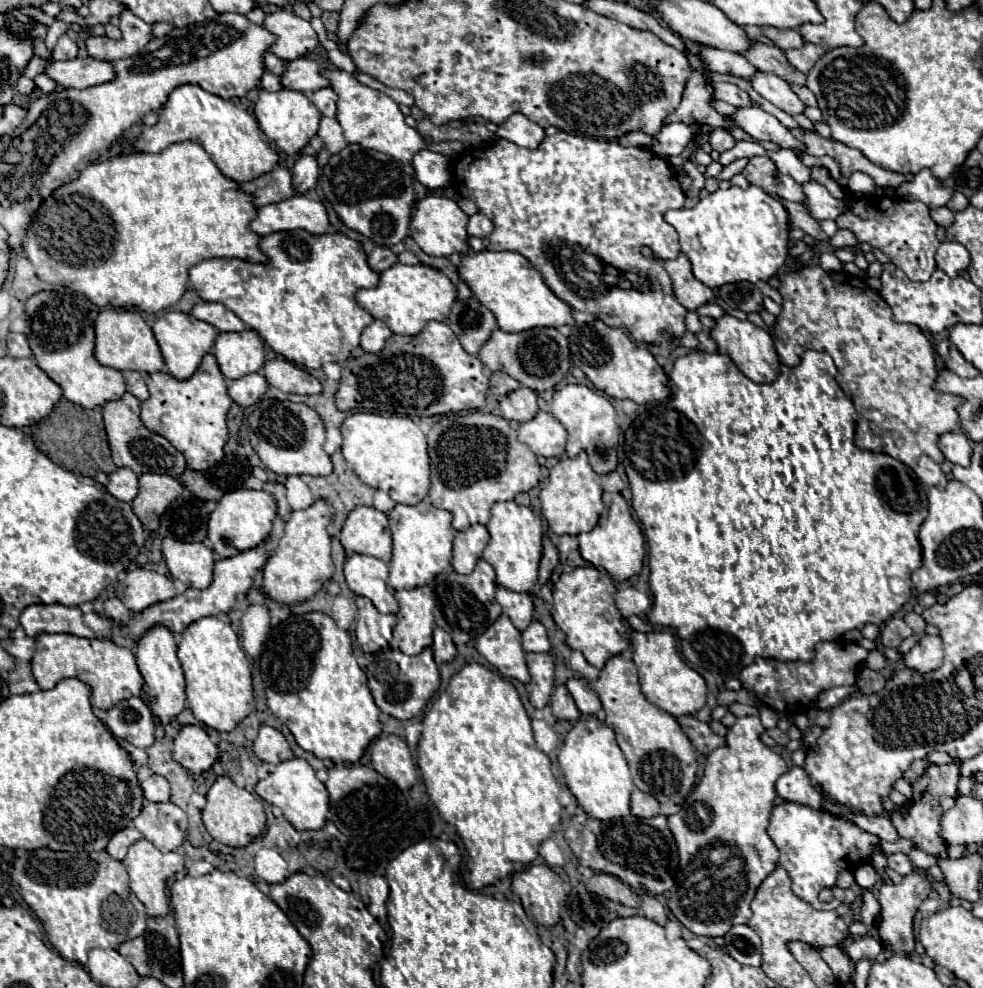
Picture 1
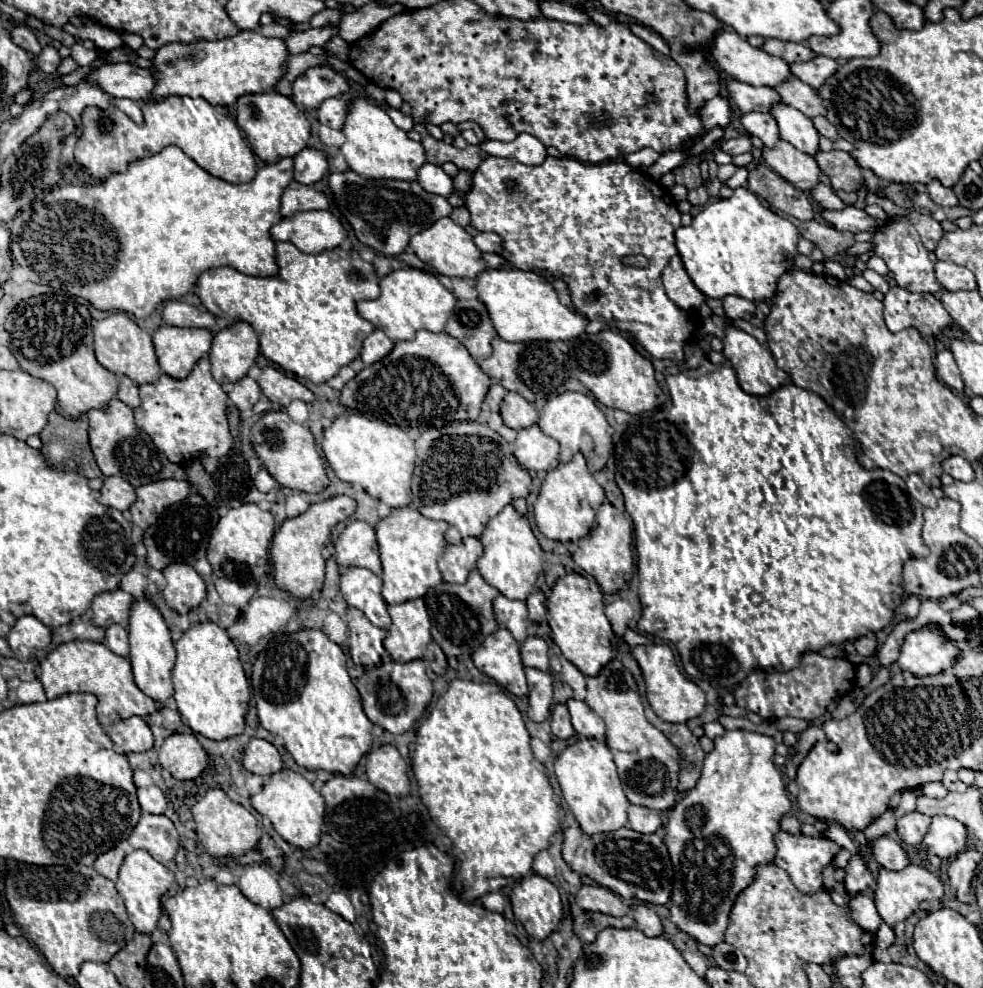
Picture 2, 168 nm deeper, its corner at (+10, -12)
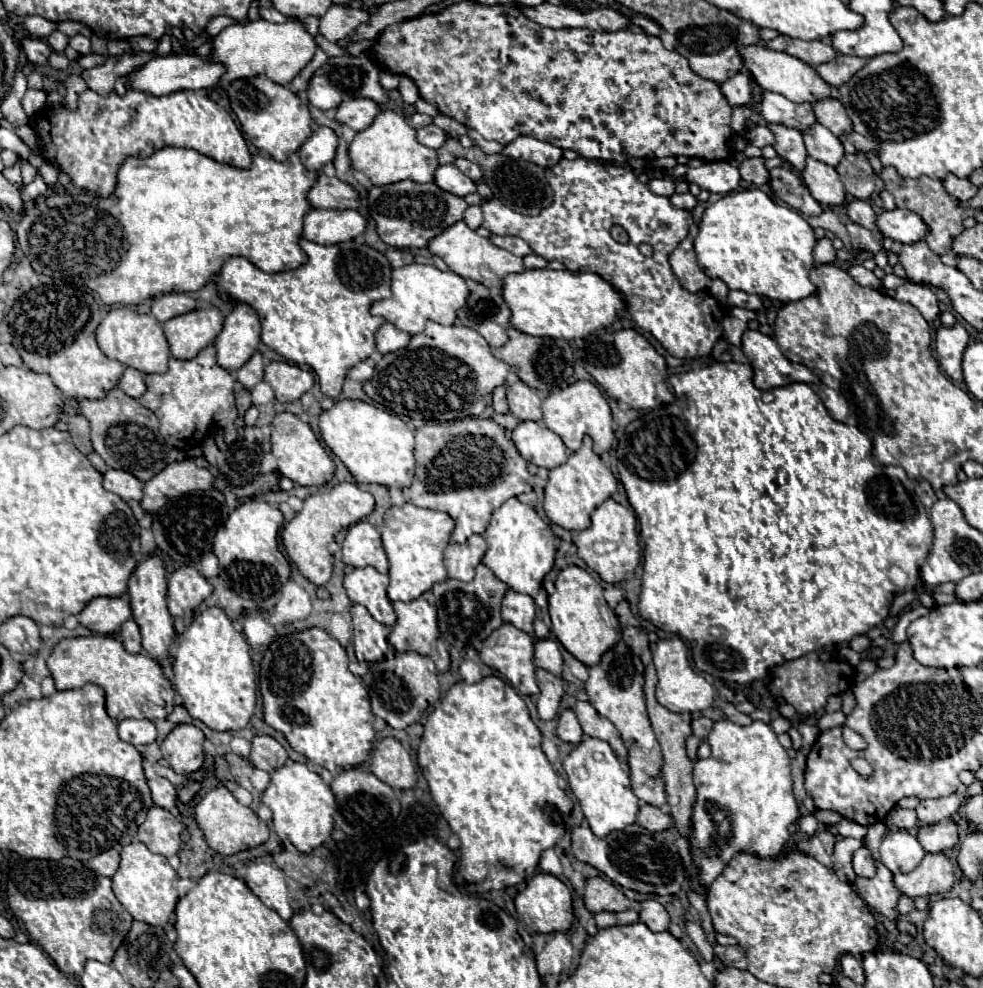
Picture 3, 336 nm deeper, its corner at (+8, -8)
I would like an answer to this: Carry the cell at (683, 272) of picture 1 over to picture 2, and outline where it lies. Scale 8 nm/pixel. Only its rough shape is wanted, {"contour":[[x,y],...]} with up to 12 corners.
{"contour":[[678,255],[662,271],[666,295],[684,311],[706,297],[692,285]]}

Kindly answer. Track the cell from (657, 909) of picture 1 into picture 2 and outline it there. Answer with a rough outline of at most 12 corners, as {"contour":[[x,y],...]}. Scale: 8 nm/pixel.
{"contour":[[634,905],[636,929],[662,935],[662,923],[648,905]]}

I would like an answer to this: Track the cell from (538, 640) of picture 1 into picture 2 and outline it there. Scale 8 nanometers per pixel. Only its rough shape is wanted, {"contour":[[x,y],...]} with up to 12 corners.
{"contour":[[540,637],[520,645],[522,663],[548,671],[548,645]]}

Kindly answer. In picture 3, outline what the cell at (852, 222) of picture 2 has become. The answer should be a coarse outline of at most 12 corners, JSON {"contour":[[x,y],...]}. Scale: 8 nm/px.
{"contour":[[908,209],[884,211],[876,227],[900,243],[924,241],[928,225]]}

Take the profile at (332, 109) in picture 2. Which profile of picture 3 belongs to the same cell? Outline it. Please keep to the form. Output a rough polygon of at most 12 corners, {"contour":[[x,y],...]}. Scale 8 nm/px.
{"contour":[[370,99],[344,101],[336,113],[344,125],[362,131],[380,105]]}

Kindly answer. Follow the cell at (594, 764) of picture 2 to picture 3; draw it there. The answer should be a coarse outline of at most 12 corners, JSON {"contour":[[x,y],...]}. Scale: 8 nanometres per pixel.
{"contour":[[602,739],[566,759],[596,837],[636,821],[630,773]]}

